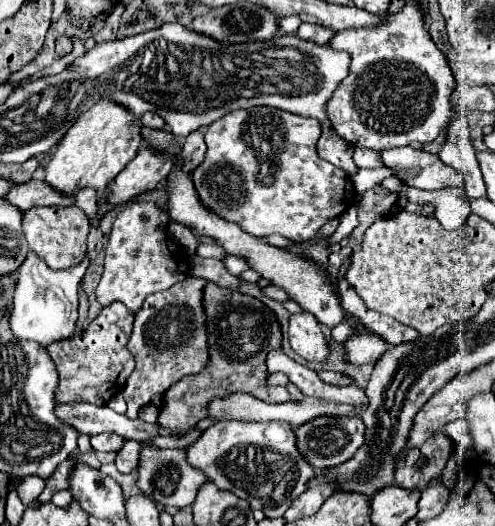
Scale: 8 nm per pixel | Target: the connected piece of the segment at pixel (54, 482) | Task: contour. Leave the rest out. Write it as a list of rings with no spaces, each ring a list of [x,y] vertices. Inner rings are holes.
[[[65,461],[63,465],[59,465],[59,469],[55,469],[55,473],[47,479],[47,487],[39,495],[39,503],[47,503],[47,501],[51,501],[53,493],[57,493],[61,489],[69,489],[69,485],[67,485],[67,471],[71,471],[71,461]]]

